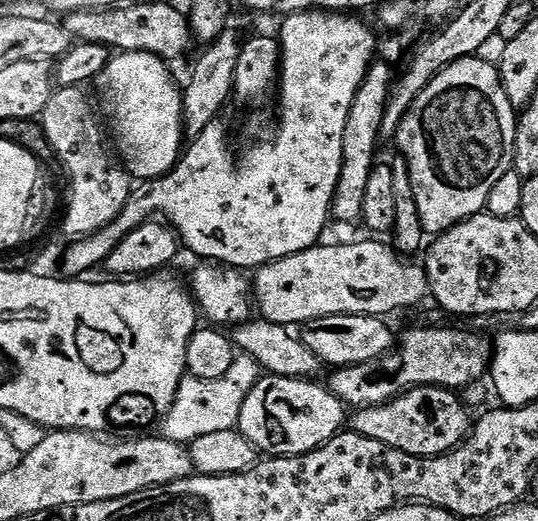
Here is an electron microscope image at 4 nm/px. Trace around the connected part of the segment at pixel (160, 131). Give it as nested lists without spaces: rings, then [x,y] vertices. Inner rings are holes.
[[[121,52],[110,57],[95,80],[95,87],[105,101],[105,110],[117,125],[116,153],[137,180],[162,178],[173,170],[183,153],[182,91],[173,83],[165,66],[168,66],[166,59],[154,54]]]

